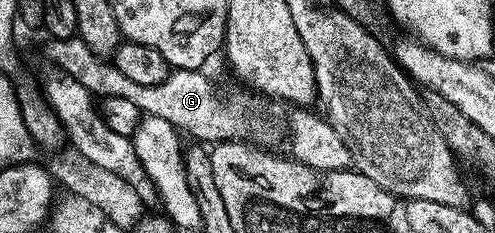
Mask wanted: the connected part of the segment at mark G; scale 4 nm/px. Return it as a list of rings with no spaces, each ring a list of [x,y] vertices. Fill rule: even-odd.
[[[79,36],[70,38],[52,38],[44,54],[52,61],[51,65],[57,70],[64,70],[78,84],[82,84],[97,99],[122,96],[122,100],[130,100],[138,104],[138,108],[150,118],[161,118],[175,126],[177,131],[185,135],[193,134],[195,141],[200,144],[215,144],[229,140],[244,140],[249,136],[248,130],[253,134],[255,141],[260,144],[268,144],[271,138],[276,138],[280,130],[271,126],[266,119],[260,118],[255,122],[248,115],[248,110],[240,102],[227,102],[216,91],[216,86],[204,75],[203,69],[177,70],[173,69],[168,78],[155,86],[154,84],[137,84],[136,81],[122,76],[118,68],[111,61],[102,60],[86,48],[86,44]]]

